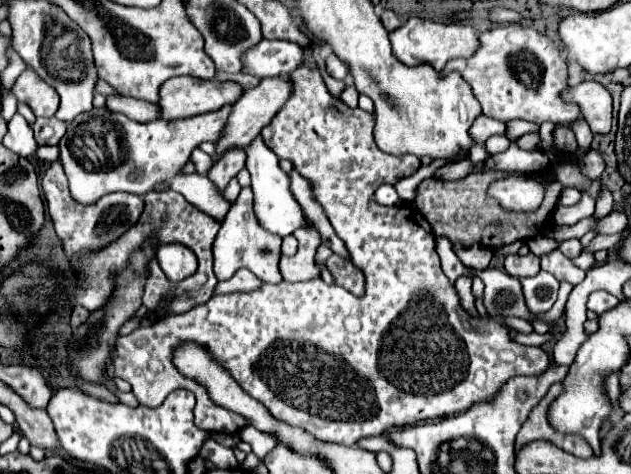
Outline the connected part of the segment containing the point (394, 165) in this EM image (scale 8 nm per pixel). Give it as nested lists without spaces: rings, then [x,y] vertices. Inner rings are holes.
[[[303,47],[303,63],[299,69],[295,69],[287,79],[291,81],[293,85],[293,91],[289,95],[289,99],[285,101],[285,105],[279,109],[279,113],[273,117],[273,121],[261,131],[263,135],[263,141],[265,145],[269,145],[269,149],[279,157],[279,159],[287,159],[293,163],[293,169],[305,177],[311,187],[313,187],[313,199],[317,199],[317,203],[323,207],[327,219],[331,221],[335,233],[343,239],[345,246],[347,247],[351,260],[356,267],[361,269],[365,273],[365,295],[363,297],[355,297],[355,295],[349,295],[349,291],[341,289],[341,287],[329,287],[327,283],[323,283],[321,277],[315,277],[315,279],[309,279],[309,281],[303,281],[303,283],[277,283],[277,285],[269,285],[265,283],[261,287],[261,291],[253,291],[249,295],[223,295],[223,297],[211,297],[207,303],[203,305],[197,305],[193,307],[191,311],[187,313],[181,313],[181,315],[171,315],[169,319],[165,319],[165,323],[155,323],[151,327],[139,327],[135,329],[133,333],[129,335],[123,335],[117,339],[117,357],[115,357],[115,363],[113,363],[113,369],[115,369],[115,377],[121,377],[125,379],[127,383],[131,383],[133,387],[133,395],[137,397],[137,401],[145,407],[159,407],[165,397],[173,391],[173,389],[187,389],[195,395],[197,403],[195,403],[195,409],[193,409],[193,423],[205,431],[205,433],[217,433],[217,431],[225,431],[225,433],[235,433],[239,431],[241,427],[245,427],[245,419],[241,419],[239,415],[233,415],[233,411],[225,411],[223,407],[217,407],[207,391],[199,385],[199,383],[193,383],[189,379],[183,379],[179,375],[177,369],[173,369],[173,347],[181,341],[199,341],[203,343],[215,357],[217,361],[221,361],[229,371],[231,375],[235,377],[235,381],[257,401],[265,403],[265,407],[269,407],[271,415],[281,419],[281,421],[287,421],[287,423],[293,423],[297,427],[305,427],[309,433],[317,435],[317,439],[327,439],[327,441],[335,441],[335,443],[341,443],[341,445],[355,445],[357,439],[361,437],[371,437],[371,435],[383,435],[387,429],[391,427],[403,427],[403,425],[413,425],[413,423],[419,423],[419,421],[427,421],[427,419],[439,419],[439,417],[449,417],[449,415],[455,415],[455,413],[463,413],[467,411],[471,405],[475,403],[483,403],[483,401],[489,401],[493,399],[501,387],[511,379],[511,377],[517,377],[517,375],[541,375],[547,371],[549,367],[549,357],[547,353],[541,349],[541,347],[525,347],[525,345],[519,345],[515,343],[511,337],[509,337],[509,329],[499,323],[499,321],[489,321],[489,319],[481,319],[481,329],[477,325],[471,323],[469,315],[467,315],[467,327],[463,325],[463,309],[459,305],[459,297],[457,297],[457,291],[455,287],[447,281],[447,277],[443,275],[441,271],[441,263],[439,263],[439,255],[435,251],[435,235],[433,235],[433,229],[429,227],[427,219],[417,211],[417,209],[411,209],[411,207],[383,207],[379,205],[373,195],[375,195],[375,189],[383,183],[397,183],[399,179],[407,177],[407,175],[413,175],[417,169],[419,169],[419,159],[415,155],[401,155],[401,157],[395,157],[395,155],[387,155],[383,153],[375,141],[373,141],[373,125],[375,125],[375,117],[369,115],[367,111],[361,111],[359,107],[357,109],[351,109],[347,107],[341,99],[333,97],[327,87],[325,87],[325,81],[321,77],[321,71],[319,71],[319,65],[313,57],[313,51],[311,47]]]

